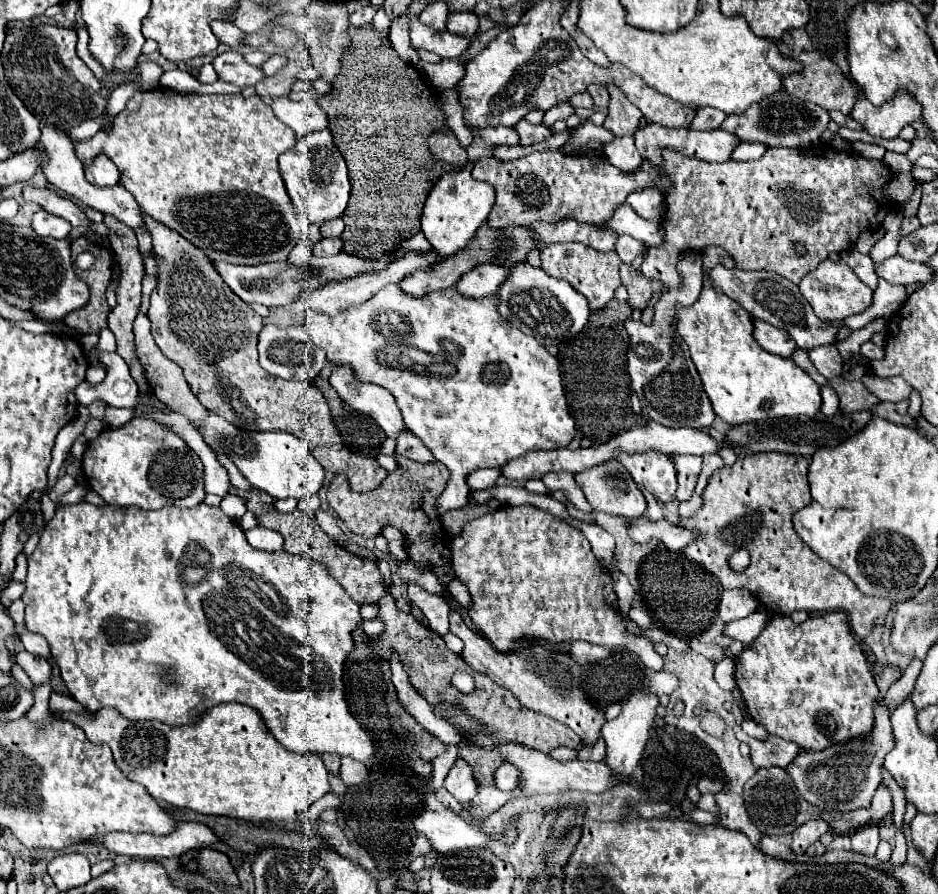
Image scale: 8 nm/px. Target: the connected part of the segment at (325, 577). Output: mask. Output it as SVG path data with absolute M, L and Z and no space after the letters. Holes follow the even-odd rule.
M79 503L79 505L61 505L55 513L55 517L45 525L43 533L41 533L41 541L37 545L37 549L33 551L33 555L29 557L29 571L27 571L27 579L25 579L25 593L23 593L23 603L27 605L25 607L25 627L27 631L33 631L37 635L43 635L51 647L51 655L53 655L53 661L59 665L59 671L61 671L61 677L63 681L67 683L71 695L75 697L75 701L79 701L85 709L89 711L101 711L103 707L113 707L117 709L123 717L127 719L133 719L133 721L139 721L139 719L159 719L167 725L185 725L185 723L193 723L197 719L199 713L203 713L205 709L209 707L215 707L219 703L227 703L227 701L235 701L235 703L245 703L249 707L255 707L259 709L259 713L263 715L267 727L273 731L273 735L277 737L279 743L283 743L287 749L291 751L297 751L297 753L337 753L337 755L349 755L361 763L365 763L367 767L379 767L381 761L375 757L375 745L373 745L373 737L355 721L355 717L351 715L349 711L349 703L345 699L345 685L343 685L343 669L345 669L345 661L349 657L349 653L353 651L353 631L357 627L361 627L363 623L363 617L361 617L361 605L357 605L347 593L345 589L341 587L341 583L325 569L325 565L313 561L313 559L307 559L307 557L297 557L297 555L289 555L285 551L277 551L277 553L267 553L267 551L259 551L259 549L253 549L247 539L245 539L245 533L239 529L239 525L229 519L219 507L209 507L205 503L193 507L193 509L177 509L177 507L163 507L159 511L141 511L137 507L124 508L113 507L104 505L102 507L95 507L91 503ZM251 659L257 659L259 663L253 665Z

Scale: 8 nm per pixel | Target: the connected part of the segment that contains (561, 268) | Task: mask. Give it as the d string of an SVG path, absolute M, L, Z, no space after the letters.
M559 243L541 249L541 269L551 277L565 279L573 289L579 289L581 295L589 301L591 311L605 309L605 305L615 297L617 287L621 285L619 279L619 257L615 251L597 251L589 249L585 243Z

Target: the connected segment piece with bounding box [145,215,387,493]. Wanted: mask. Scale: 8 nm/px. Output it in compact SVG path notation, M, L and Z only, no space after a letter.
M145 215L145 223L153 237L153 253L159 259L159 283L155 287L157 293L155 291L151 293L151 307L147 313L153 327L153 337L159 349L163 351L163 355L183 369L183 375L191 391L199 399L199 403L241 429L253 431L255 427L257 431L289 431L301 441L305 441L305 445L311 449L311 453L325 470L323 488L329 487L334 473L345 473L353 491L367 493L377 489L381 481L387 477L387 473L379 467L375 459L355 455L347 449L346 445L343 445L341 433L333 425L323 393L313 383L277 379L265 373L265 369L261 369L257 361L257 337L259 337L259 331L263 329L263 317L253 313L235 293L227 289L227 285L223 283L223 279L213 269L211 261L203 255L201 249L197 249L179 233L173 233L171 229L153 221L147 215Z

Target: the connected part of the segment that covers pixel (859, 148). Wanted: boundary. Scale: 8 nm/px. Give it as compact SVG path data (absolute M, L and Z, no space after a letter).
M855 141L853 143L853 149L855 153L859 153L859 157L865 157L865 159L875 159L875 161L881 161L883 155L885 155L885 147L881 145L871 145L871 143L861 143L861 141Z

